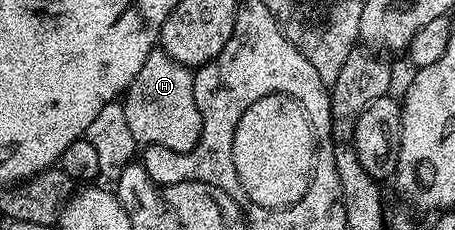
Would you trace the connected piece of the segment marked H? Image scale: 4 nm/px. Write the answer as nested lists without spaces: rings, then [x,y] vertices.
[[[161,47],[153,49],[144,59],[144,67],[140,67],[136,79],[126,88],[120,104],[139,146],[159,145],[181,153],[196,147],[202,134],[202,116],[196,107],[194,73],[191,66],[176,63]]]

